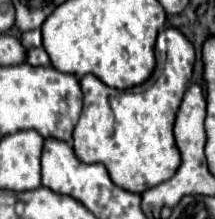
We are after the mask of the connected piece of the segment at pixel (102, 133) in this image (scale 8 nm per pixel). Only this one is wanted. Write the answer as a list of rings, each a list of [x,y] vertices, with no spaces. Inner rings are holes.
[[[168,27],[158,33],[154,53],[156,69],[142,85],[120,91],[104,85],[94,75],[84,75],[80,79],[84,109],[74,129],[74,153],[84,163],[106,165],[110,179],[132,193],[142,193],[168,181],[180,165],[172,127],[178,105],[192,77],[194,47],[178,29]]]

